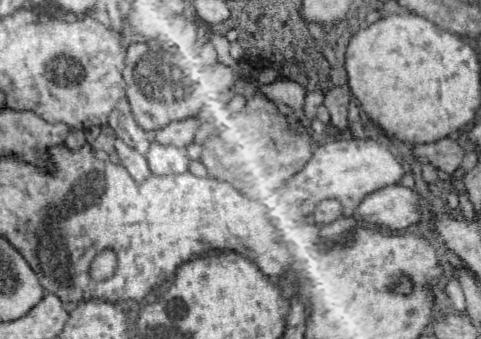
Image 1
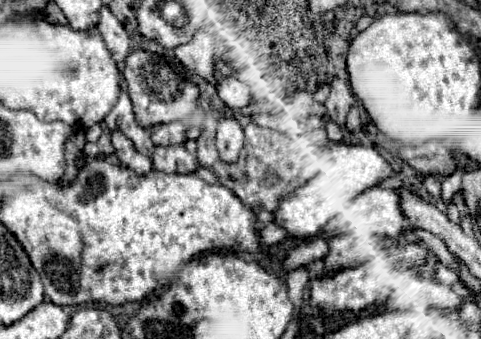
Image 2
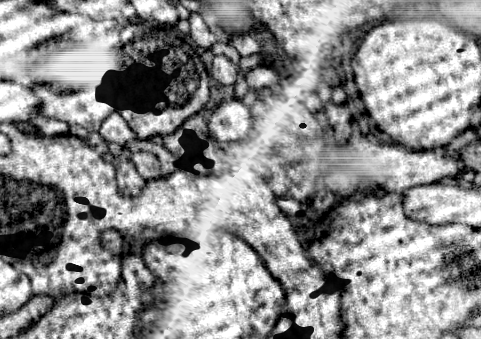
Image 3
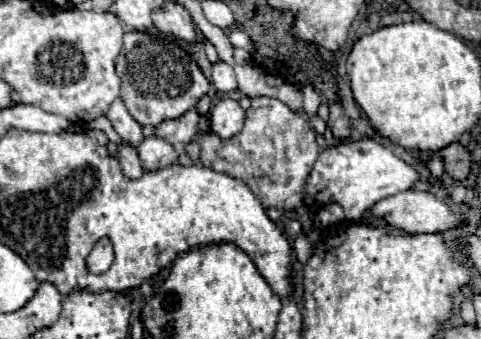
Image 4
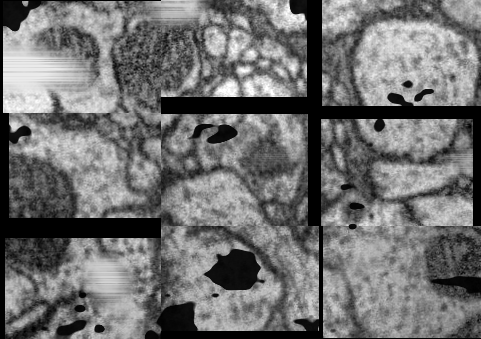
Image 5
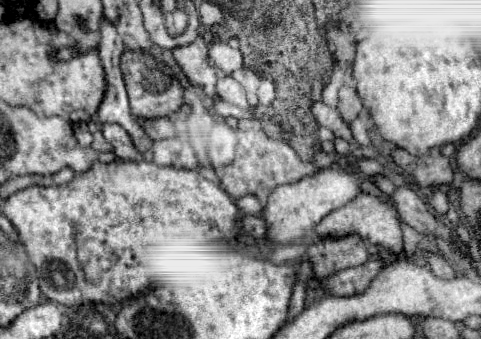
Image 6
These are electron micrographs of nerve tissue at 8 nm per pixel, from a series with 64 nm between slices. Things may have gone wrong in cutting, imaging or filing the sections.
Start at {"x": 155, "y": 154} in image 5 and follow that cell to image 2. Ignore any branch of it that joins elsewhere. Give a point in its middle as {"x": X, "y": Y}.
{"x": 170, "y": 160}

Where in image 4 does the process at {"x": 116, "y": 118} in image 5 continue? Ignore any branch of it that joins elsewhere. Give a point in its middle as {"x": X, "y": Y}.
{"x": 129, "y": 130}

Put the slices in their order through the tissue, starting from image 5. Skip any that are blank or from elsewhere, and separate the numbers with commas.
5, 3, 4, 1, 2, 6

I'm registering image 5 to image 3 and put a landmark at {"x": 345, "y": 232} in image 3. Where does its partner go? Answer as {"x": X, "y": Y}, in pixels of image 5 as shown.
{"x": 344, "y": 236}

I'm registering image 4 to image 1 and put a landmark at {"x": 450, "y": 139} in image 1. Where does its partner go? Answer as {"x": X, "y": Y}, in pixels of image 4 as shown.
{"x": 454, "y": 145}

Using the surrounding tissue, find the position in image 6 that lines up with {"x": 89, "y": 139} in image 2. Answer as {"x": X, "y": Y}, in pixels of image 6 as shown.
{"x": 84, "y": 133}

